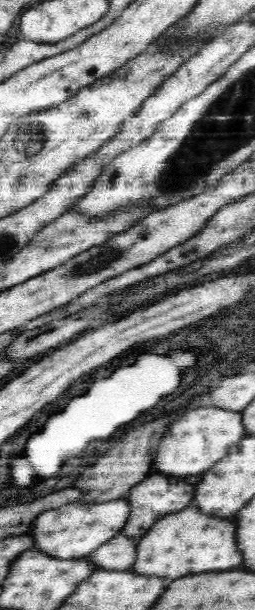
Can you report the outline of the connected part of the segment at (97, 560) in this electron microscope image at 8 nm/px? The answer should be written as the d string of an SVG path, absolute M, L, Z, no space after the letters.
M116 535L104 545L100 545L84 559L100 570L126 571L134 565L137 539Z

